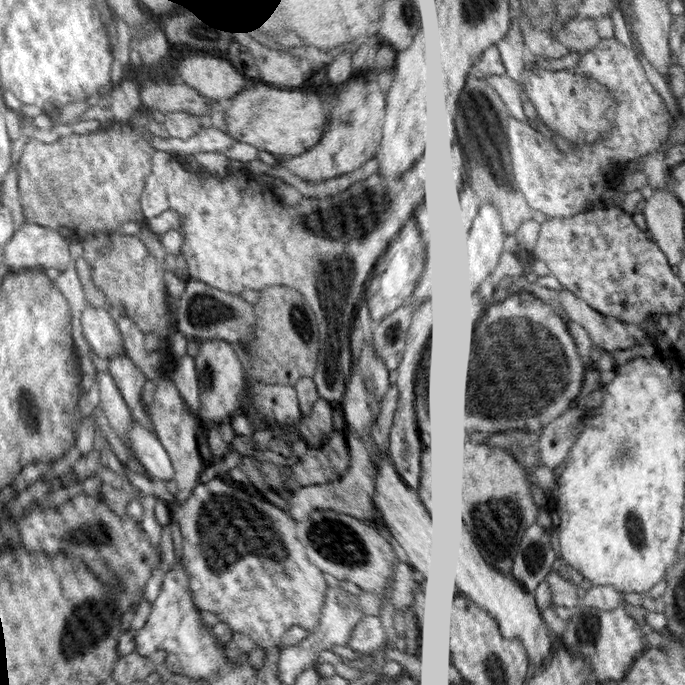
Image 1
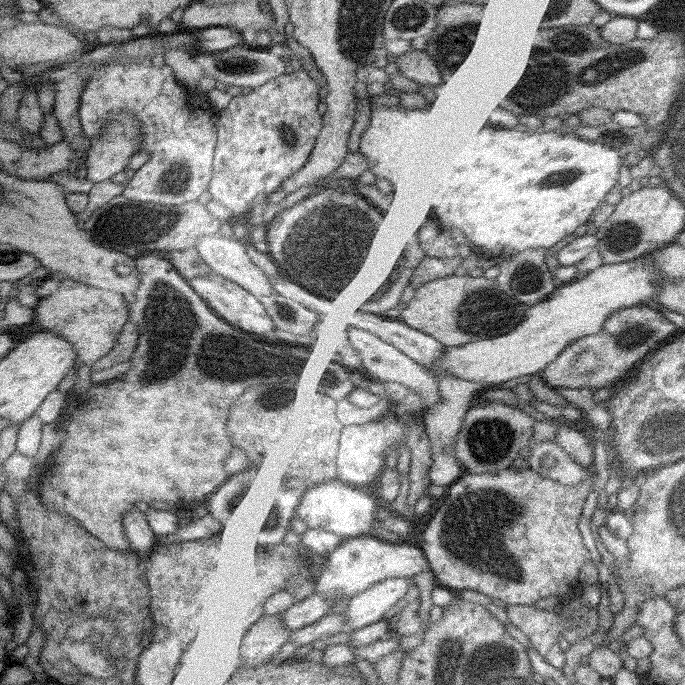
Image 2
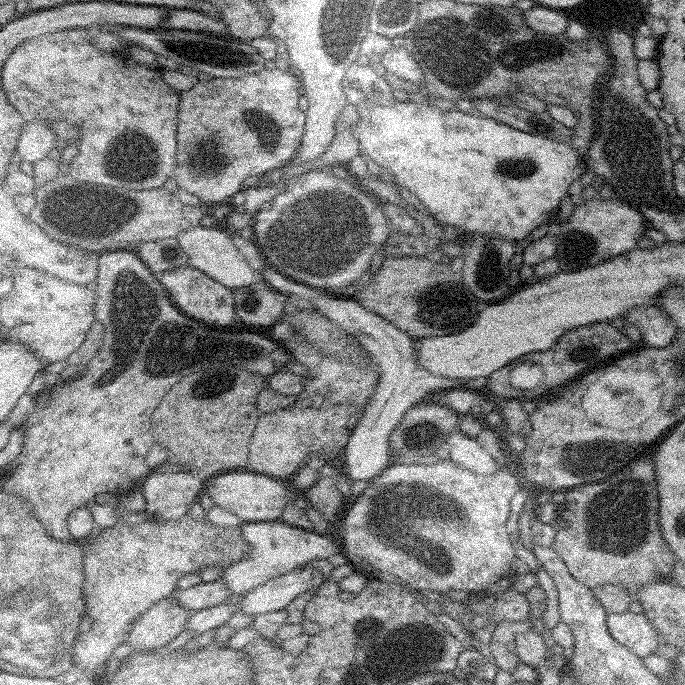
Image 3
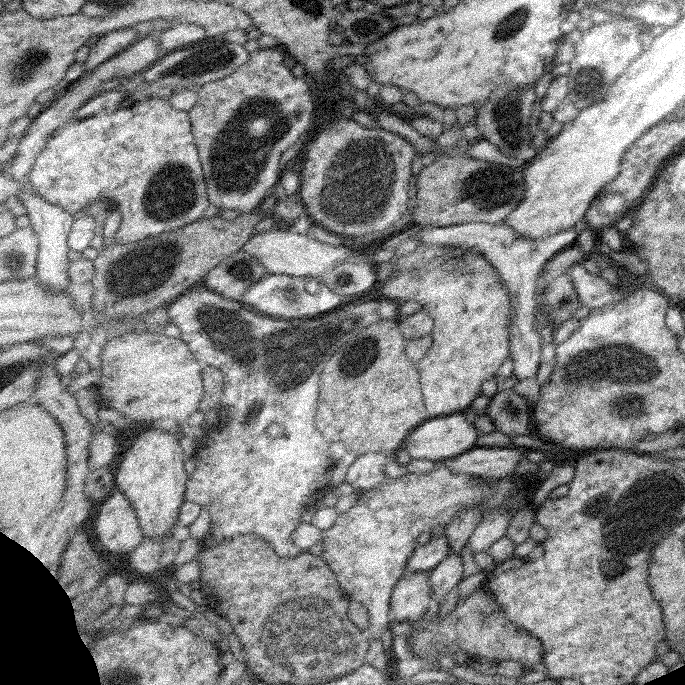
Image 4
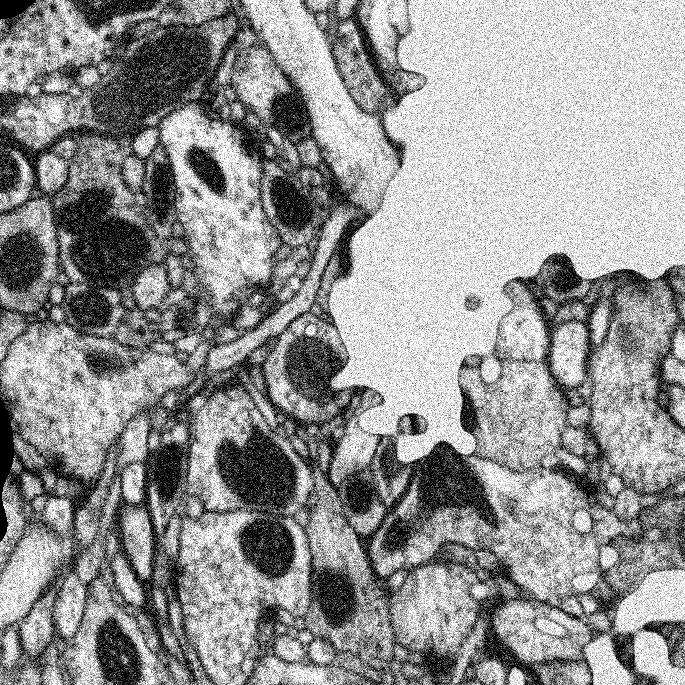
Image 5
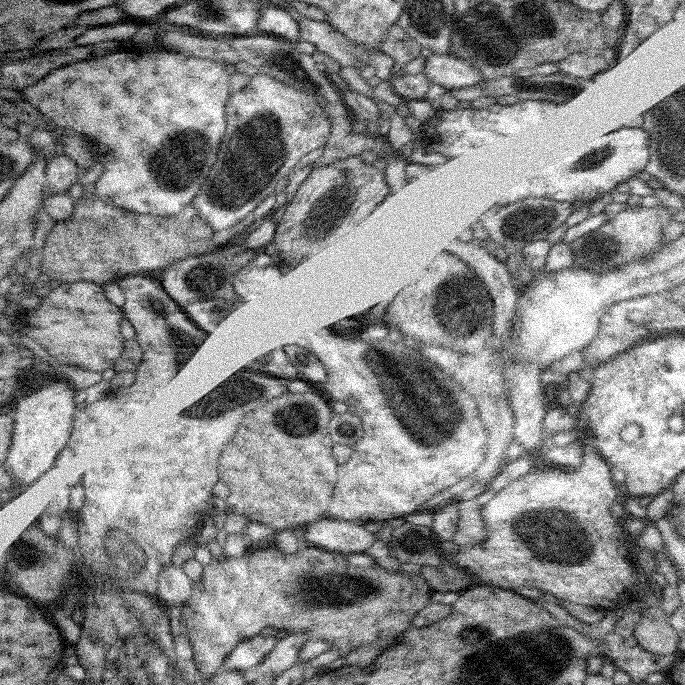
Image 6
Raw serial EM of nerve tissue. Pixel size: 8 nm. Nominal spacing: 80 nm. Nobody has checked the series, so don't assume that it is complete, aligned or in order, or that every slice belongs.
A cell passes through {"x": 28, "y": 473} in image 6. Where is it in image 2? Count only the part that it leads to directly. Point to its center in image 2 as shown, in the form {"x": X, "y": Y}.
{"x": 24, "y": 379}

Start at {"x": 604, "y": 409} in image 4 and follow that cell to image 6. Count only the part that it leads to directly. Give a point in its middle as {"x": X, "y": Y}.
{"x": 554, "y": 538}

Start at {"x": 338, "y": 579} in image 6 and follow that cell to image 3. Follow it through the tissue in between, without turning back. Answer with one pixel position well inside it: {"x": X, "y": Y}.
{"x": 130, "y": 570}

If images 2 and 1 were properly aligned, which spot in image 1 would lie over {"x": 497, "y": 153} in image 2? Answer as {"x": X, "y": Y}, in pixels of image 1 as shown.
{"x": 663, "y": 460}

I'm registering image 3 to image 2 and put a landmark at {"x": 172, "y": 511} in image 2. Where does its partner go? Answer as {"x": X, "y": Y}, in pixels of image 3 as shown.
{"x": 111, "y": 502}

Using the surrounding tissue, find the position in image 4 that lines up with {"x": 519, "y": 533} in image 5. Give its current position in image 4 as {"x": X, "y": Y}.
{"x": 249, "y": 443}

